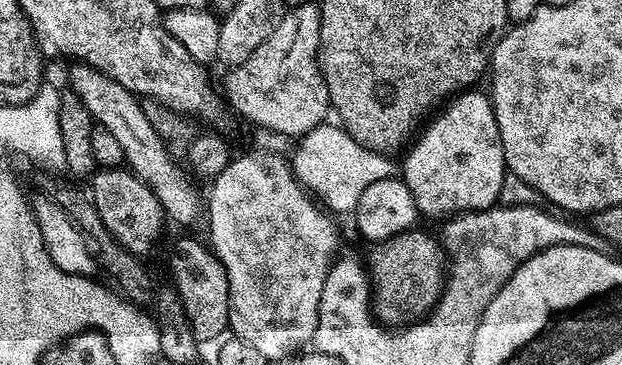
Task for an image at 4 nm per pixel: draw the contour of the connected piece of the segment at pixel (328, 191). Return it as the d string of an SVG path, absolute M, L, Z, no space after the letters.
M331 122L321 123L311 132L306 132L296 144L299 145L295 148L295 157L289 160L294 176L324 209L332 213L354 213L361 194L365 194L373 182L384 179L385 172L379 168L359 169L351 164L343 164L343 160L350 156L360 155L361 149L347 131L339 126L334 128Z

